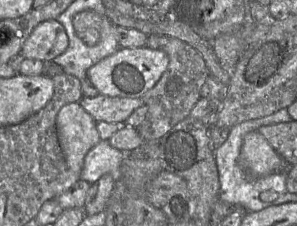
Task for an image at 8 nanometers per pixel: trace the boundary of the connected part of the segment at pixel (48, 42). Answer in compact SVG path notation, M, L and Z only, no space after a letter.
M56 19L47 20L35 27L20 53L25 59L50 61L66 51L68 41L64 26Z

